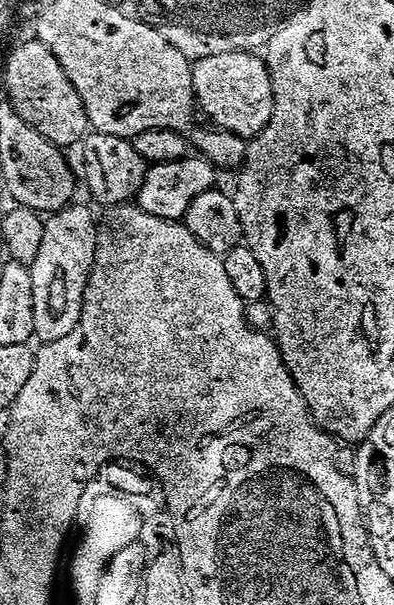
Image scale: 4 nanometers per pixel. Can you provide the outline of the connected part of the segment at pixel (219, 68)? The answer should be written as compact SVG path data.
M246 49L210 56L194 63L191 75L195 85L195 101L198 109L207 113L212 127L227 130L241 139L258 138L271 122L275 111L275 97L271 74L266 61L255 54L246 54Z

